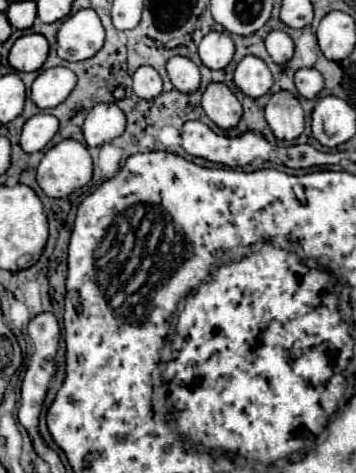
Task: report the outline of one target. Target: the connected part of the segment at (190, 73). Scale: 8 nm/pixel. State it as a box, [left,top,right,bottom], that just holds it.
[166,57,200,93]

